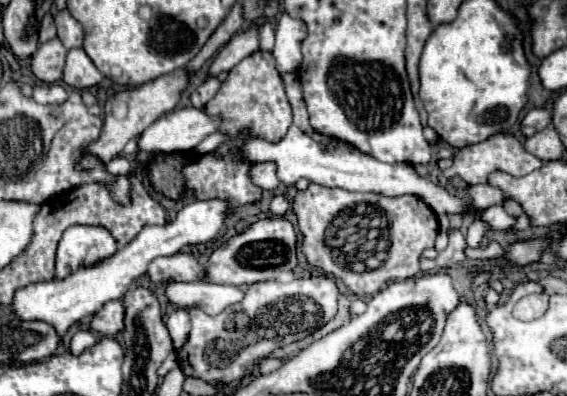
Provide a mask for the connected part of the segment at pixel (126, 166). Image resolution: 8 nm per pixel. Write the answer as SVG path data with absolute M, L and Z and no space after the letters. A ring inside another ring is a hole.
M116 156L114 160L110 160L106 164L106 168L112 172L112 174L130 174L130 162L124 158L124 156Z

